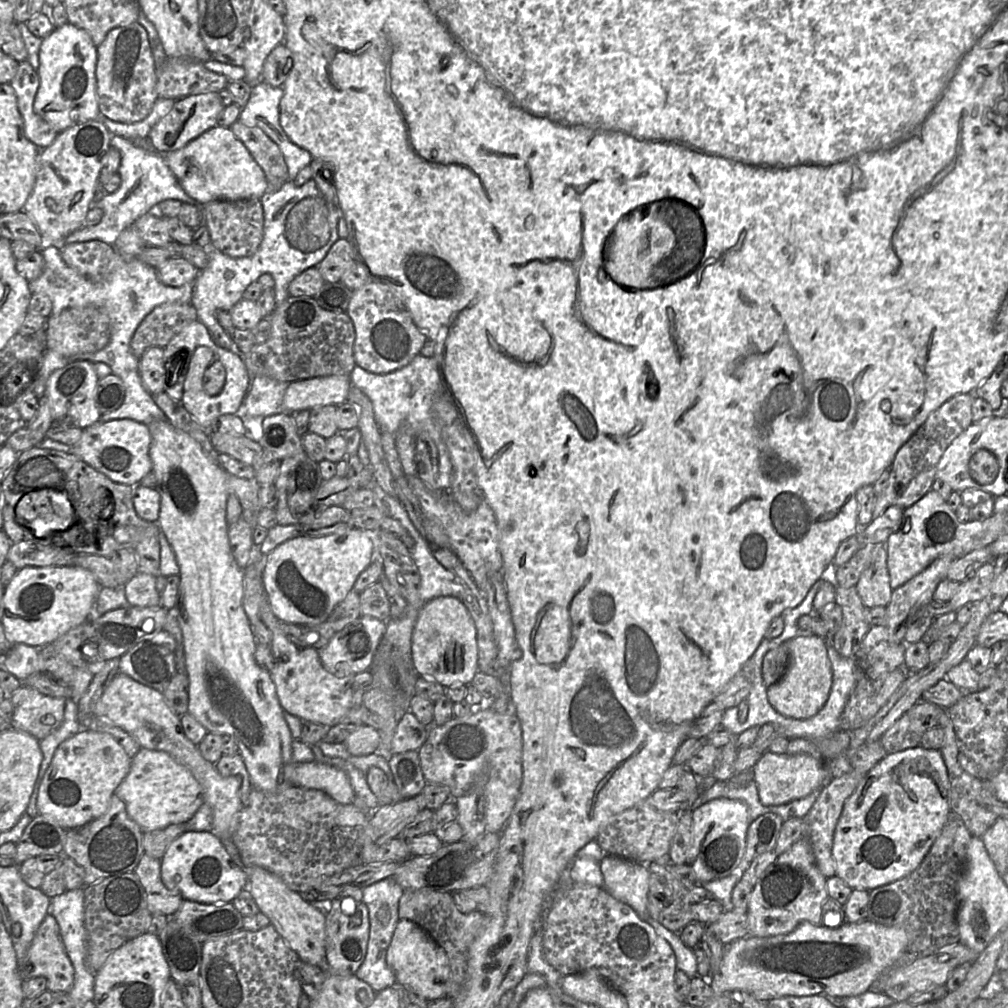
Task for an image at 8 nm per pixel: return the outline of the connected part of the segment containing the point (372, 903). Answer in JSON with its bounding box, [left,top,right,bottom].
[355,877,404,992]

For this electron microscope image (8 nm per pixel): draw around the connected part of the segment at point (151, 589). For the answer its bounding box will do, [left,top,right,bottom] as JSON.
[124,572,161,607]

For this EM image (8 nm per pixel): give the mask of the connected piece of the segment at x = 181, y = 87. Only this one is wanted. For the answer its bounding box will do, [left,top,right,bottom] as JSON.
[156,57,230,99]

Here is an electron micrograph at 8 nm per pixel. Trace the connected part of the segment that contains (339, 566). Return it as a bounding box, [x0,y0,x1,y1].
[263,527,376,625]

